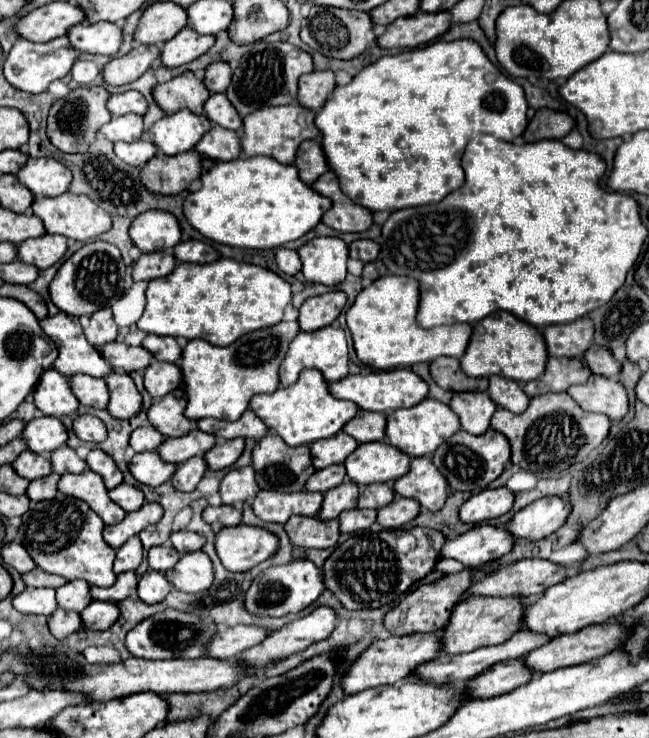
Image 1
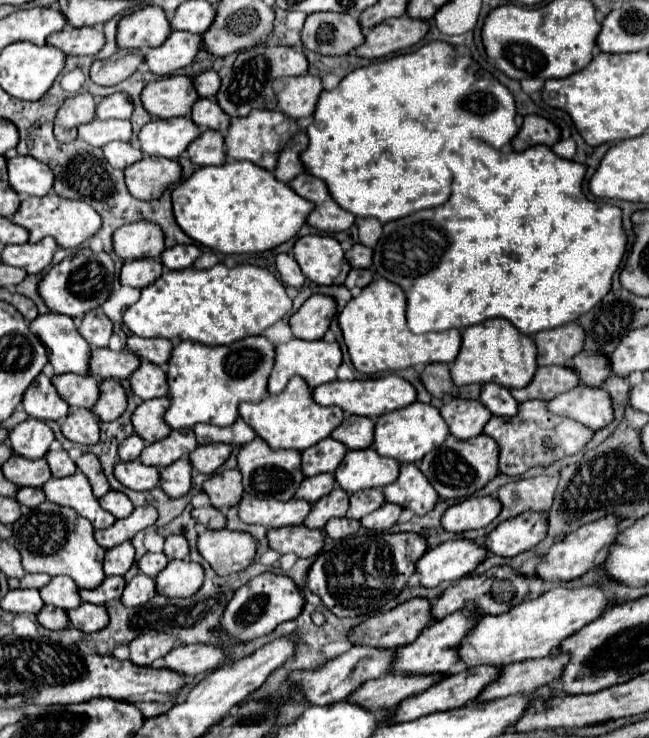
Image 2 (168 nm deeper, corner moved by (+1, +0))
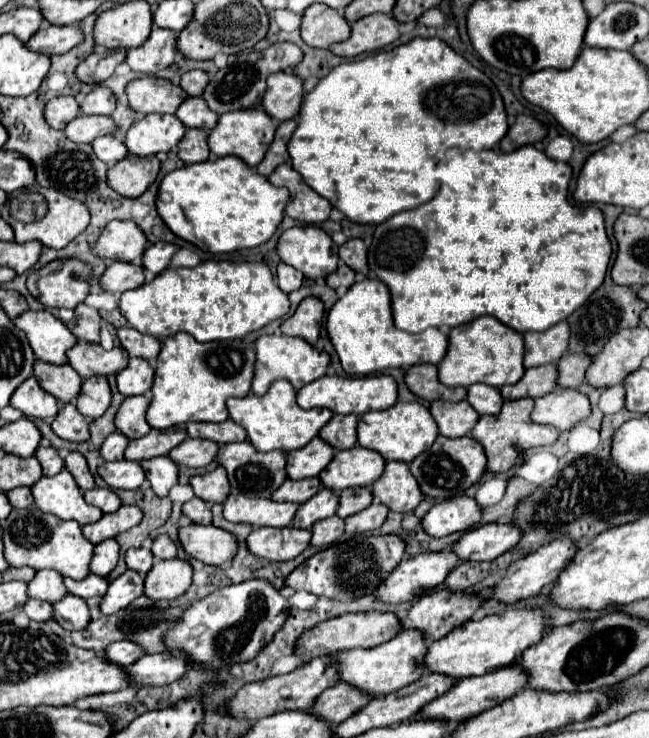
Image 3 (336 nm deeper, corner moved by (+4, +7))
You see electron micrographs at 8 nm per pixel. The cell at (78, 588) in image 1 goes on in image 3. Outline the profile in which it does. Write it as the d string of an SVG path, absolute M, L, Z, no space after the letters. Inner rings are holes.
M36 571L34 579L28 583L28 597L40 601L60 601L66 595L66 587L62 583L62 575L56 571Z

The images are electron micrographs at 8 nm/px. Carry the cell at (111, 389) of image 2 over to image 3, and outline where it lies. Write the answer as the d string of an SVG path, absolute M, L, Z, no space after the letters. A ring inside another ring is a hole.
M90 377L82 383L76 407L86 417L100 417L110 405L110 387L104 377Z

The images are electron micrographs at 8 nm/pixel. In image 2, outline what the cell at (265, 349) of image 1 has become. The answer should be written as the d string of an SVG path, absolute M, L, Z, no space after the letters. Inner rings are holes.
M247 336L223 348L179 342L173 348L167 376L171 406L165 420L171 428L193 428L199 422L231 426L239 416L241 402L259 402L267 394L267 380L275 362L275 344L265 336Z

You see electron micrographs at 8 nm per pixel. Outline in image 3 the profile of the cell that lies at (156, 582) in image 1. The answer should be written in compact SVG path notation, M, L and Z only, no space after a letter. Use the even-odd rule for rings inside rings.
M126 571L108 585L108 591L98 607L104 615L118 613L120 609L128 607L136 597L140 597L142 589L144 589L142 577L136 571Z

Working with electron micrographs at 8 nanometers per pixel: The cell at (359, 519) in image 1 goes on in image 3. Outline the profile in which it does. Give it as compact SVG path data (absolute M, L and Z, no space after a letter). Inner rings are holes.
M334 515L334 517L318 521L312 527L310 545L314 545L314 547L326 547L326 545L334 543L336 539L340 539L342 535L344 535L344 519Z

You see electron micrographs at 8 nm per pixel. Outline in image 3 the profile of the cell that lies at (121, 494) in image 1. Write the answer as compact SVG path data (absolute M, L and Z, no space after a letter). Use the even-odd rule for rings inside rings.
M94 487L92 491L86 491L84 501L88 505L98 507L102 513L114 513L122 505L122 501L118 499L118 495L112 489L100 489L100 487Z

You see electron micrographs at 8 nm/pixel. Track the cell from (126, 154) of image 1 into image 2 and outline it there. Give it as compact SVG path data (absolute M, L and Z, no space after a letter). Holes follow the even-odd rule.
M111 142L103 146L103 152L105 152L107 162L113 168L121 168L121 170L125 170L127 166L143 158L143 152L139 148L133 148L129 142Z

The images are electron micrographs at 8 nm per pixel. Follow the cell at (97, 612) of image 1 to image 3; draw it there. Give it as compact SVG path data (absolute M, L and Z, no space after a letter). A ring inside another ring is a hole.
M66 595L64 599L56 601L54 605L54 621L68 629L68 631L74 631L74 629L84 629L90 621L90 613L88 613L88 605L84 599L76 597L76 595Z

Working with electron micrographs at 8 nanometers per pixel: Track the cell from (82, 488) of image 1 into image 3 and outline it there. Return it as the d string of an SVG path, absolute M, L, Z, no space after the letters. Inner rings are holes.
M66 469L54 477L42 477L32 485L32 497L40 511L60 519L74 519L80 525L94 523L102 517L100 509L84 503L82 491Z

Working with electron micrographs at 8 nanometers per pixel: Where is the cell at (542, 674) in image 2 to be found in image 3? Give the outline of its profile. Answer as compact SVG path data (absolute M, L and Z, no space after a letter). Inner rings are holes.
M518 665L496 669L492 673L486 673L484 677L466 677L464 681L456 681L456 685L452 685L444 695L424 705L420 715L422 717L444 717L444 721L464 721L464 719L474 717L476 713L482 713L490 707L500 705L502 701L512 697L512 693L524 689L526 681L528 681L528 675Z

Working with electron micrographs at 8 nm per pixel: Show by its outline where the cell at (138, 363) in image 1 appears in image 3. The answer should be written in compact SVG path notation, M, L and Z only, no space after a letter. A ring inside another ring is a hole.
M78 341L68 351L68 365L72 365L82 379L88 379L96 375L116 375L128 365L128 359L120 347L106 351L96 343Z

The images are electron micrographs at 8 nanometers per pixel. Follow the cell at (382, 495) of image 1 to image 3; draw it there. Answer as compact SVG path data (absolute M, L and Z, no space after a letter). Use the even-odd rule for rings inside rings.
M366 487L344 489L340 493L340 505L338 505L336 515L342 517L342 519L346 519L346 517L350 517L350 515L366 509L370 503L372 503L372 493Z

